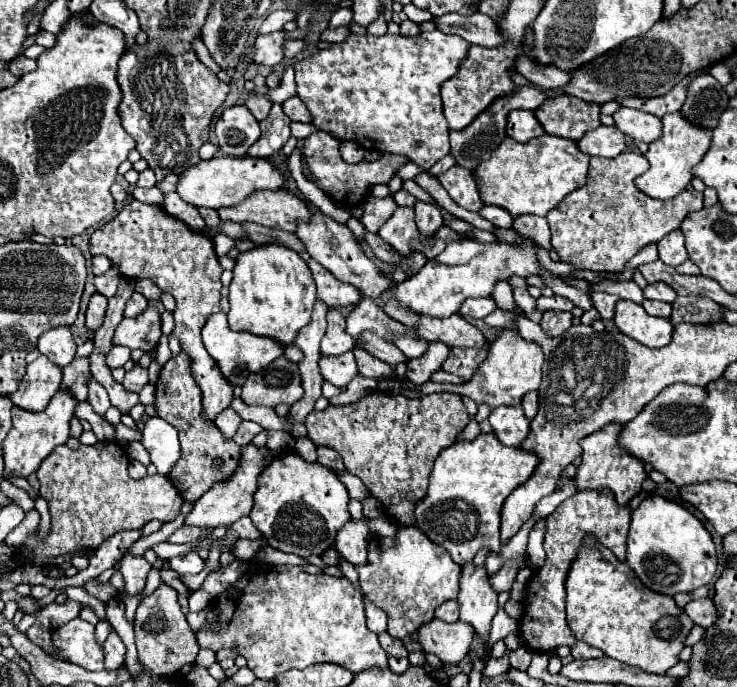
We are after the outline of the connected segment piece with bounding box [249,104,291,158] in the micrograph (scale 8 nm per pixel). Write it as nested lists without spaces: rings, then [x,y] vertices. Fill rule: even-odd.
[[[273,104],[271,114],[265,120],[261,120],[261,138],[249,148],[249,156],[269,158],[277,154],[291,136],[289,124],[291,120],[285,118],[281,104]]]

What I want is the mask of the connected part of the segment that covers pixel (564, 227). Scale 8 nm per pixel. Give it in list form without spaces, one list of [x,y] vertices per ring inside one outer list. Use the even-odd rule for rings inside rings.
[[[623,152],[617,158],[591,158],[587,184],[569,194],[547,214],[551,246],[557,250],[561,262],[577,270],[621,272],[629,258],[643,246],[659,242],[669,232],[677,230],[687,214],[703,208],[703,194],[695,190],[685,190],[671,200],[655,200],[641,194],[633,182],[647,168],[647,158],[633,152]]]

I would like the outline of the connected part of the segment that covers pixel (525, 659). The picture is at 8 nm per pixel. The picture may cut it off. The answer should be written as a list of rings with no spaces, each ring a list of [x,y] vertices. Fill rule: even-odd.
[[[521,646],[521,648],[517,648],[517,650],[511,654],[511,666],[521,666],[521,670],[527,670],[527,666],[529,666],[529,662],[531,662],[531,656],[533,656],[533,652],[531,652],[529,648]]]

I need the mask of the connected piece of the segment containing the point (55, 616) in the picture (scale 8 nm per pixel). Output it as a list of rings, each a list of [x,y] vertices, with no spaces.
[[[67,600],[65,604],[49,604],[45,608],[37,610],[37,614],[25,614],[17,628],[21,632],[27,632],[33,624],[39,624],[45,630],[51,630],[53,632],[53,630],[57,630],[57,626],[63,626],[65,622],[77,618],[81,608],[83,608],[81,604],[71,602],[71,600]]]

